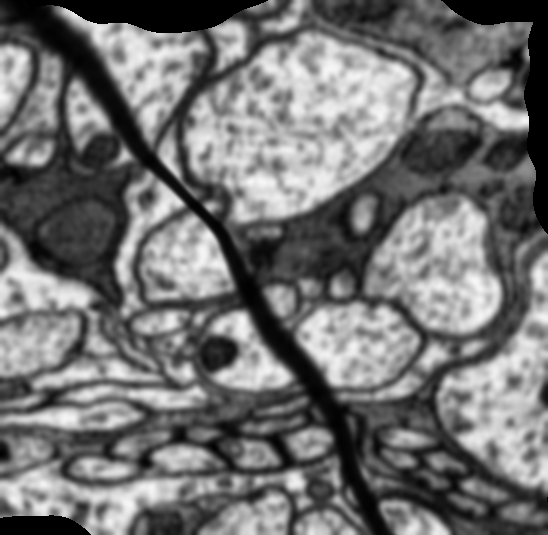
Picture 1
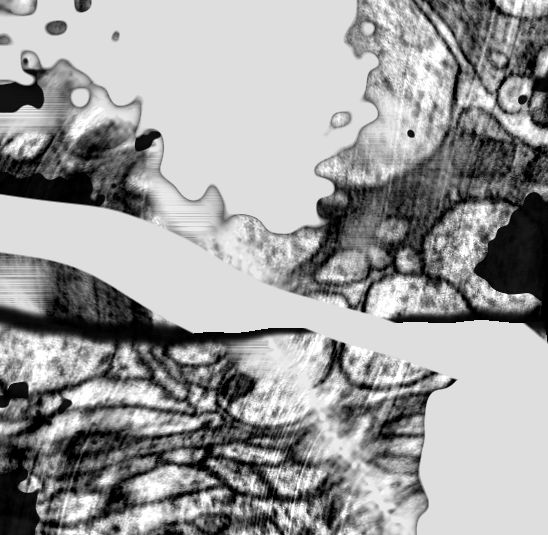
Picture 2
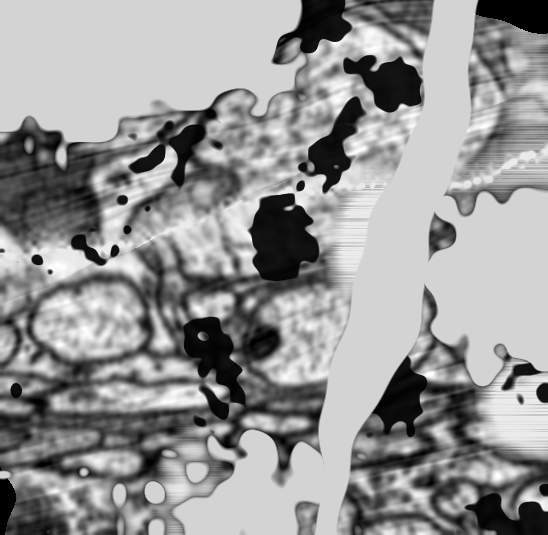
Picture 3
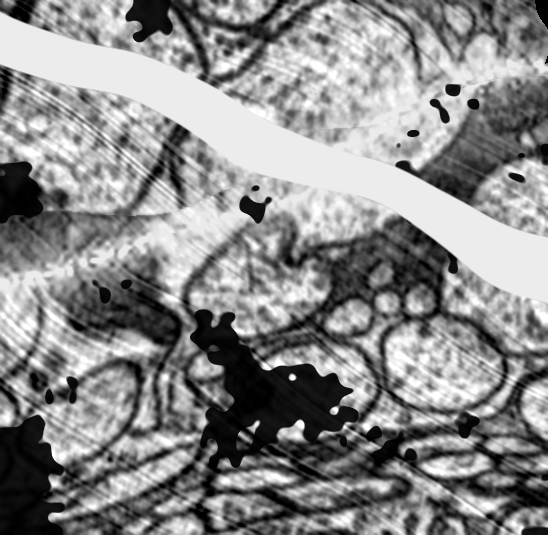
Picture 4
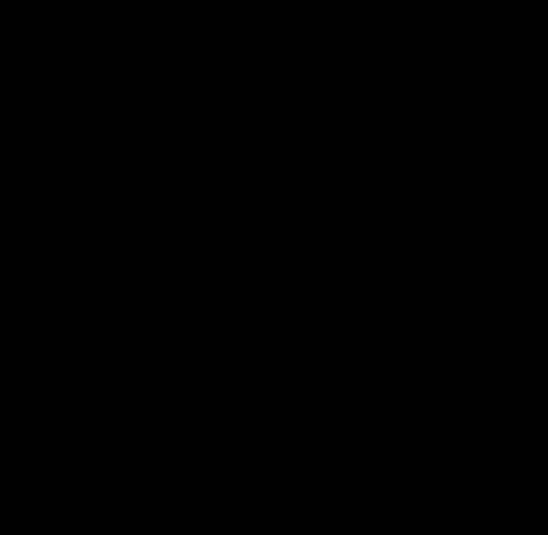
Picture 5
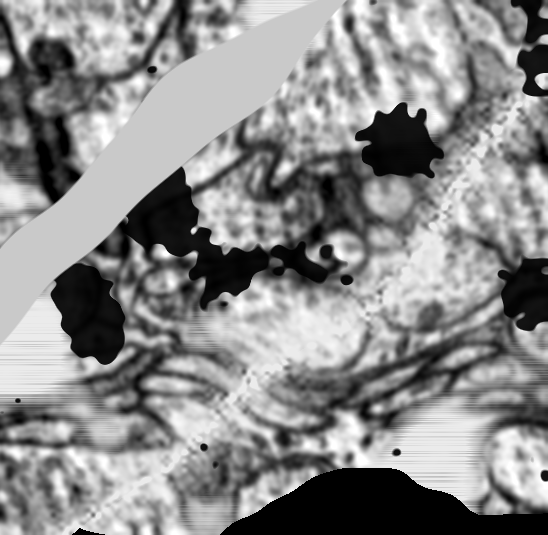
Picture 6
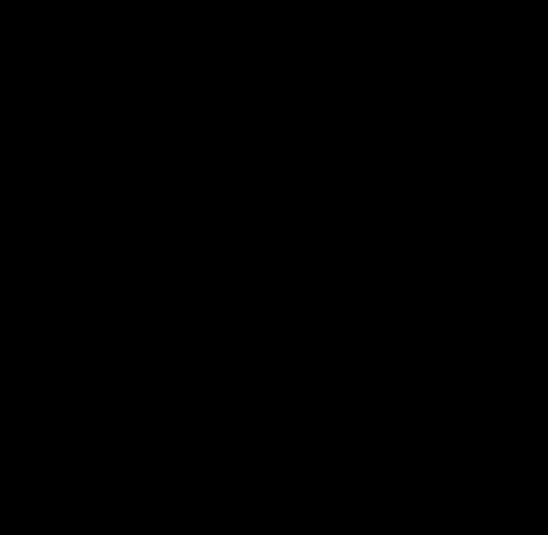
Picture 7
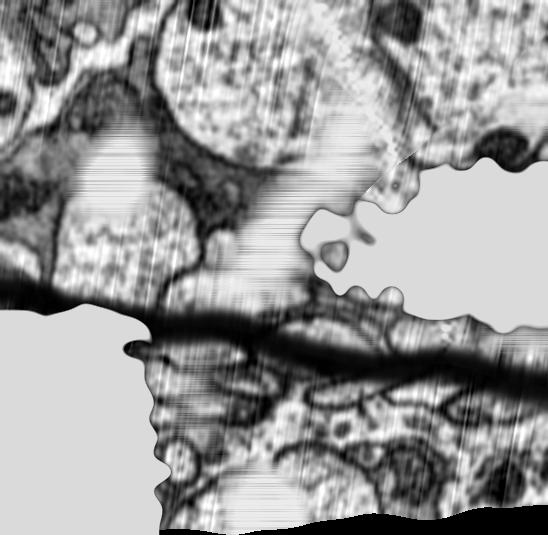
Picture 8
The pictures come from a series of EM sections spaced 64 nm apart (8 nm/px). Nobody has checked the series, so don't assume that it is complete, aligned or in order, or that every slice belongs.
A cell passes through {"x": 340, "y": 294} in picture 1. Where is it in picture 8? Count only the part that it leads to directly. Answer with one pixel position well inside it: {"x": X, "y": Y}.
{"x": 223, "y": 246}

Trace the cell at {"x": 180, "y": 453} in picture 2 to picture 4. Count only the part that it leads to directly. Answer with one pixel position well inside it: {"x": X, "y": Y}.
{"x": 176, "y": 504}

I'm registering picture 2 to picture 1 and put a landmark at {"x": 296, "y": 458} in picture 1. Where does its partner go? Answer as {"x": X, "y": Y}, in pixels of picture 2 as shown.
{"x": 289, "y": 493}

